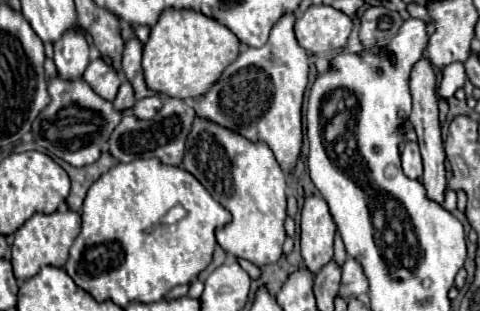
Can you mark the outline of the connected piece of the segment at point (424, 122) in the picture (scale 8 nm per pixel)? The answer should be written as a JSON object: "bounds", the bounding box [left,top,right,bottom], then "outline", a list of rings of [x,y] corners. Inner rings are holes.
{"bounds":[409,56,445,204],"outline":[[[421,56],[411,70],[409,76],[409,90],[411,90],[411,98],[413,98],[413,110],[409,114],[409,120],[417,132],[419,138],[419,148],[421,148],[421,156],[423,156],[423,166],[425,166],[425,174],[423,174],[423,184],[425,190],[429,194],[431,200],[443,204],[443,194],[445,194],[445,150],[443,150],[443,140],[441,140],[441,124],[439,124],[439,100],[437,100],[437,86],[435,86],[435,70],[433,66],[429,66],[429,58]]]}

